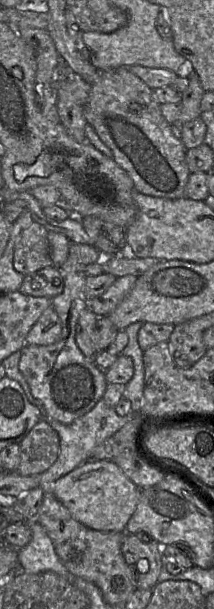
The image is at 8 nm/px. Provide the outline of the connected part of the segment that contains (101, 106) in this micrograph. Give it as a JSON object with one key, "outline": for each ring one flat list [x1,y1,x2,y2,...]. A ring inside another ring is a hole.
{"outline":[[128,68,101,71,99,78,91,84,91,92,84,115,100,139,111,149,112,158,133,181,135,191,154,197,178,199,185,195,185,187,191,174,186,163,186,151,178,129,161,113,160,103,153,89,132,74]]}

